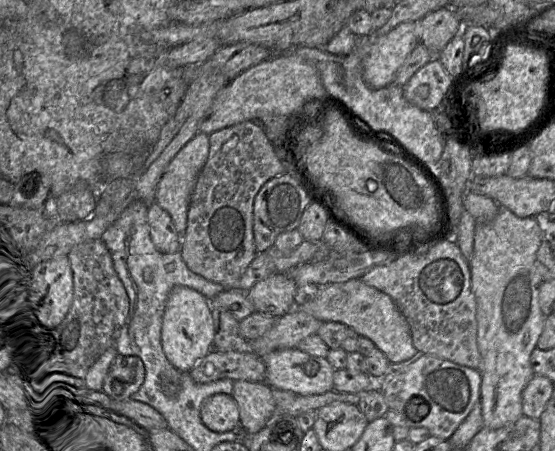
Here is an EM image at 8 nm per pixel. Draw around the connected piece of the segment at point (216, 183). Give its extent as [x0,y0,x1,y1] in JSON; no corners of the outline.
[181,121,286,290]

